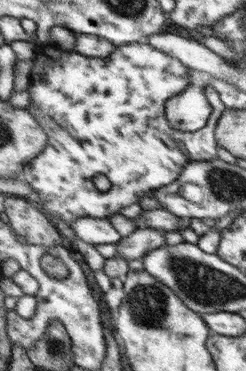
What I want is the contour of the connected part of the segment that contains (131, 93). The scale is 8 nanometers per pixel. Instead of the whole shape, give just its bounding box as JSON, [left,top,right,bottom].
[22,39,226,229]

